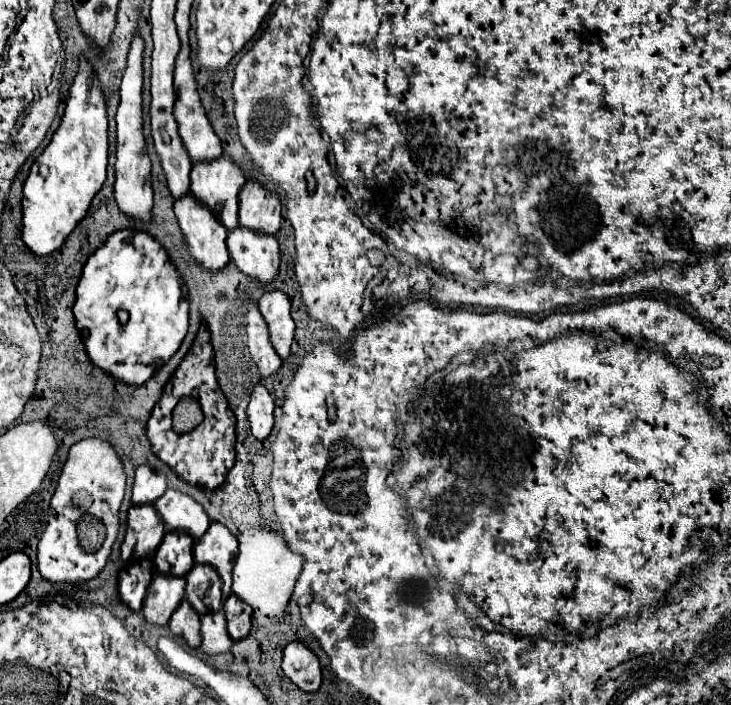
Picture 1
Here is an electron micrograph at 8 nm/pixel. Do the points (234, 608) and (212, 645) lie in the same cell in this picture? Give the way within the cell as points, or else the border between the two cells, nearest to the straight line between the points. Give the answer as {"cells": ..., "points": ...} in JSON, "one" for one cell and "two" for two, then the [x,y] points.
{"cells":"two","points":[[222,610],[225,612],[229,635],[231,636],[231,639],[234,639],[234,642]]}

